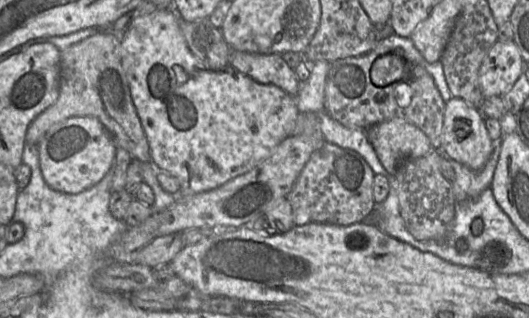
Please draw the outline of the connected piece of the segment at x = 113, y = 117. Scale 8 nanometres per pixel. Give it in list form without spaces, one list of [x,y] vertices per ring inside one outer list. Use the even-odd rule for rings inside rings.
[[[102,30],[61,52],[58,98],[30,123],[26,143],[37,146],[52,126],[77,116],[96,118],[114,138],[117,148],[127,150],[141,163],[151,162],[150,147],[122,67],[120,34]]]

